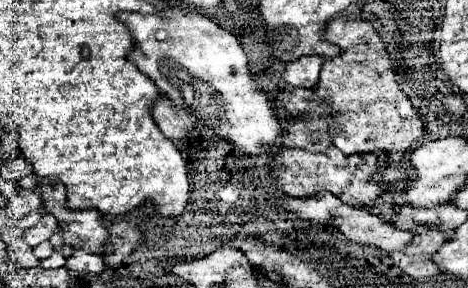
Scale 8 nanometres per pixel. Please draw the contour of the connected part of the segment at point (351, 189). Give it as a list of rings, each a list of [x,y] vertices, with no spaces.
[[[331,147],[325,153],[307,153],[303,149],[283,149],[281,155],[273,161],[273,173],[287,195],[311,197],[319,191],[329,191],[351,207],[367,209],[371,207],[371,203],[375,205],[379,199],[385,199],[385,195],[389,193],[389,187],[391,187],[389,183],[371,181],[371,177],[379,175],[387,165],[389,165],[387,155],[383,151],[345,155],[337,147]]]

